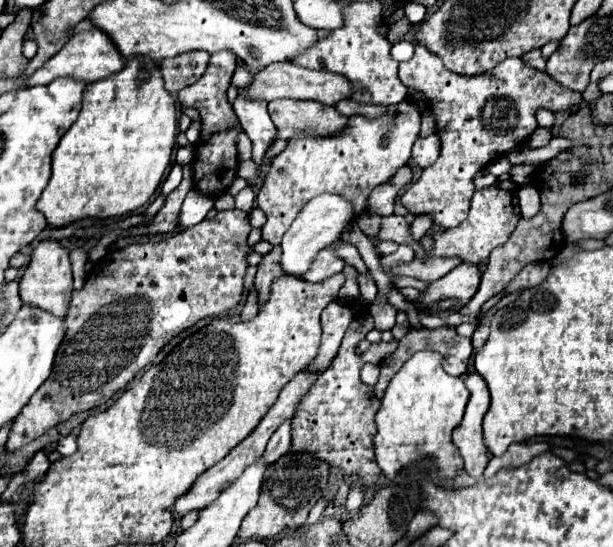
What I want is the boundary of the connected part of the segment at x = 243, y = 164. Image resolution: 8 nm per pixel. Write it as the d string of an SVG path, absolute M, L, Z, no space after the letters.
M240 161L236 175L242 177L242 179L246 179L246 181L250 181L254 185L254 181L258 177L258 167L252 161Z

